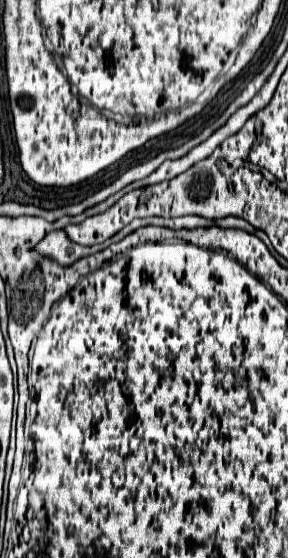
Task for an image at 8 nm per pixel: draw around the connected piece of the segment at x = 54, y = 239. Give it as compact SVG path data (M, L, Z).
M52 231L52 233L48 233L48 235L36 245L36 249L38 249L42 255L56 259L60 265L72 265L72 263L78 261L80 257L92 255L92 253L102 251L102 249L106 249L106 247L108 247L108 243L94 245L94 247L80 247L78 243L70 241L64 231Z

